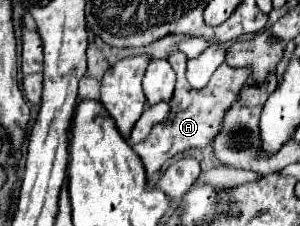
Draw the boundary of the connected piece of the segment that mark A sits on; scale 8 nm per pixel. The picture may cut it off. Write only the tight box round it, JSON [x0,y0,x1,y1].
[133,51,251,177]

